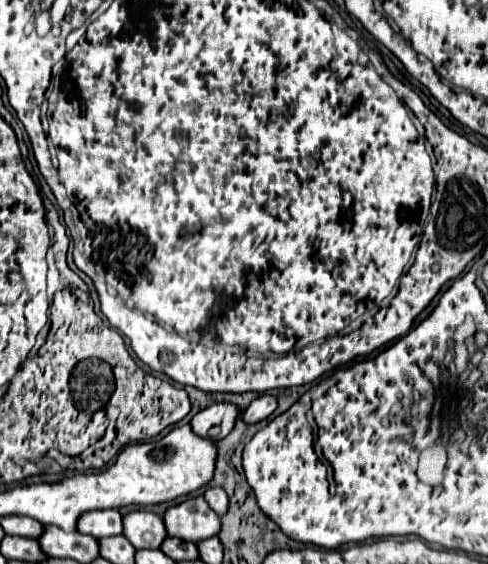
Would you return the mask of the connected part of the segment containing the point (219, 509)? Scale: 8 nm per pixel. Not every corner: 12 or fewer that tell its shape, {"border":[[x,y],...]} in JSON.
{"border":[[221,487],[205,491],[205,501],[217,515],[229,509],[229,497]]}

